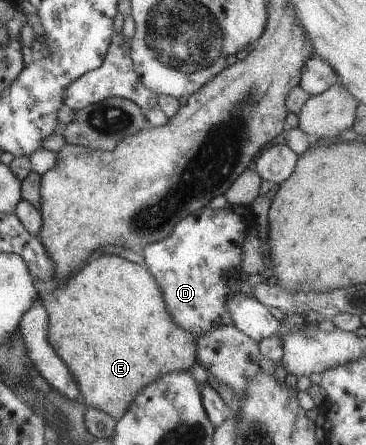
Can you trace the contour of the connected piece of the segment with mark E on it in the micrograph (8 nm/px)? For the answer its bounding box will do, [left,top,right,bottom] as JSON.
[41,254,196,421]

